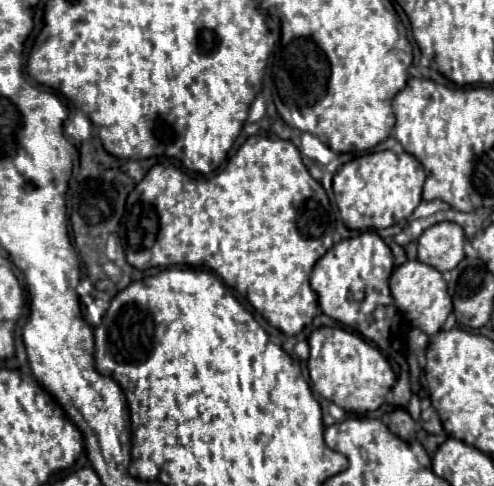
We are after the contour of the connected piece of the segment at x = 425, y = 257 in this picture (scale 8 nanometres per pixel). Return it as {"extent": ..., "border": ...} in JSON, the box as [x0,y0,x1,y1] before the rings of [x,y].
{"extent":[418,223,464,271],"border":[[[436,223],[418,239],[418,259],[438,271],[450,271],[464,259],[464,231],[456,223]]]}

